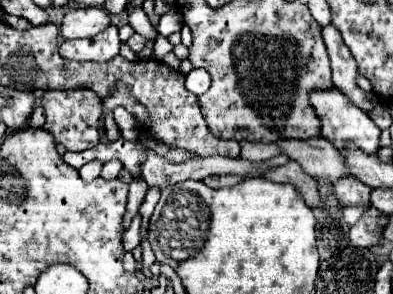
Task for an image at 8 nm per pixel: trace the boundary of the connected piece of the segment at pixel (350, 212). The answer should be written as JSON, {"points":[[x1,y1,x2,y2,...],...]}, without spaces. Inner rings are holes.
{"points":[[362,205,362,207,346,207,342,213,344,213,344,223,346,225,354,225,358,221,358,217,368,209,370,205]]}

